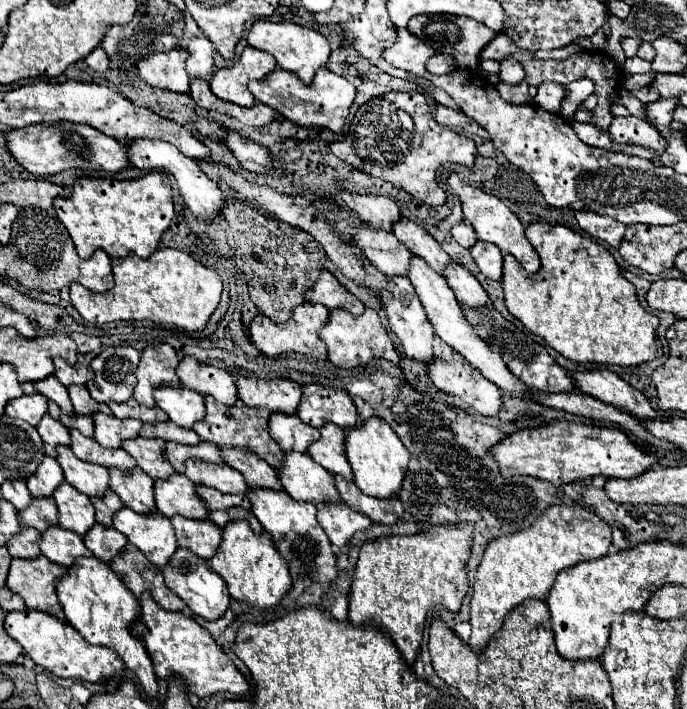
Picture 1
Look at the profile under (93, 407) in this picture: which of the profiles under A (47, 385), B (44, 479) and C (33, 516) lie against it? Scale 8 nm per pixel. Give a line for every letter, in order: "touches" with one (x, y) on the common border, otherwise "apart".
A: touches (71, 400)
B: apart
C: apart

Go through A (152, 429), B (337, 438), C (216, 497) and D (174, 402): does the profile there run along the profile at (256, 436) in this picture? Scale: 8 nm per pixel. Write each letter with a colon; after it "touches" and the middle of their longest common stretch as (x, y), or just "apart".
A: touches (197, 434)
B: apart
C: apart
D: touches (205, 413)

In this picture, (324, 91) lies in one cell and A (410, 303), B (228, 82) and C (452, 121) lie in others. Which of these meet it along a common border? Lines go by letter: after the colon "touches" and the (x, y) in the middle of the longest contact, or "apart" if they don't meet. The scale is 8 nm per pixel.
A: apart
B: touches (258, 79)
C: apart

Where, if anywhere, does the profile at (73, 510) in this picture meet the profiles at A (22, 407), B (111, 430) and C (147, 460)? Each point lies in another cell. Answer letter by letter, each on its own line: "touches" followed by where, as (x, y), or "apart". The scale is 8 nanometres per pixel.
A: apart
B: apart
C: apart

